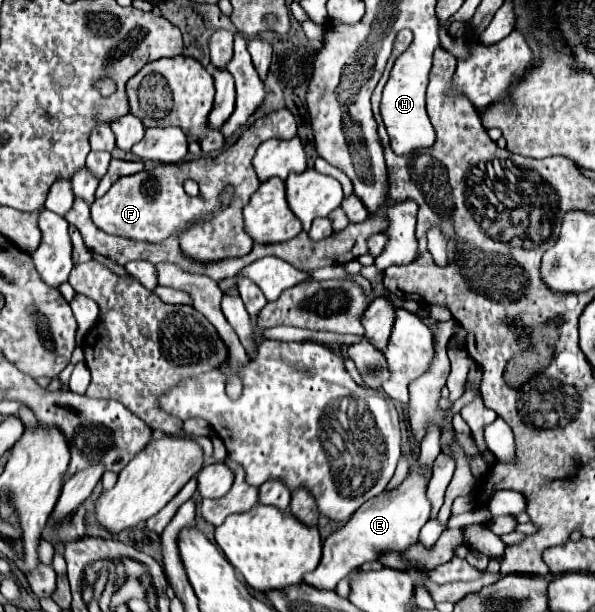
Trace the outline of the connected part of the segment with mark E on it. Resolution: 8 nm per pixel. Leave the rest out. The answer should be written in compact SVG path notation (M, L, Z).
M416 466L398 490L378 494L372 502L368 502L366 508L356 510L356 514L352 514L352 518L338 532L332 532L324 540L322 560L318 568L304 574L302 582L320 590L334 590L336 584L348 576L348 572L364 562L376 560L382 550L404 552L410 544L414 544L422 526L430 520L430 502L426 498L428 480L430 474Z

